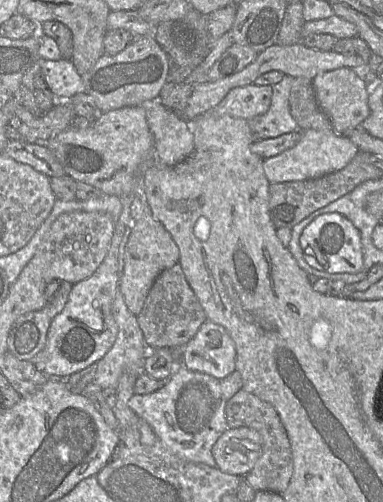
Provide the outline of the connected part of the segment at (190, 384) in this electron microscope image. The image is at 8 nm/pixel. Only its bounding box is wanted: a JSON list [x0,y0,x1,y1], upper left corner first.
[128,365,228,467]

